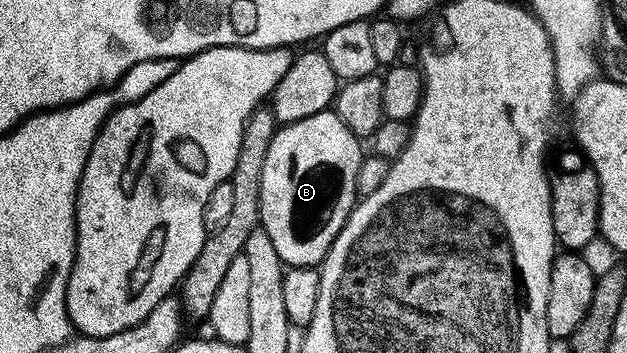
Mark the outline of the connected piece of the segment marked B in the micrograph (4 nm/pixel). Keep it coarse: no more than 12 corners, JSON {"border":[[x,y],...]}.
{"border":[[333,110],[281,125],[260,226],[318,268],[360,199],[364,149]]}

